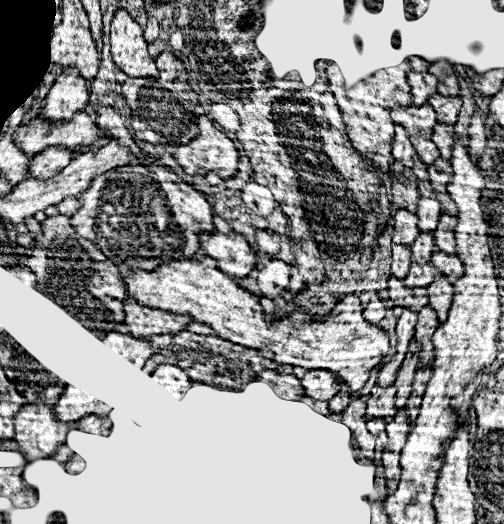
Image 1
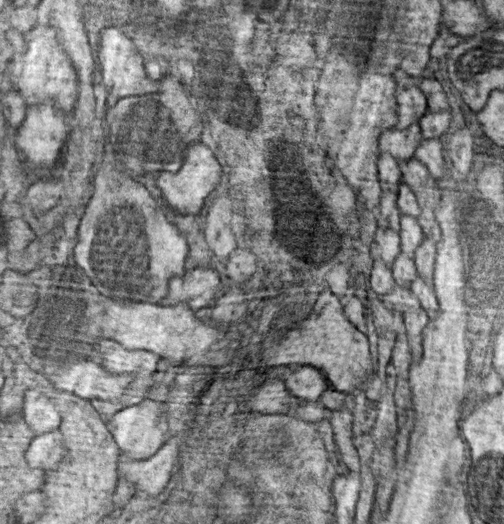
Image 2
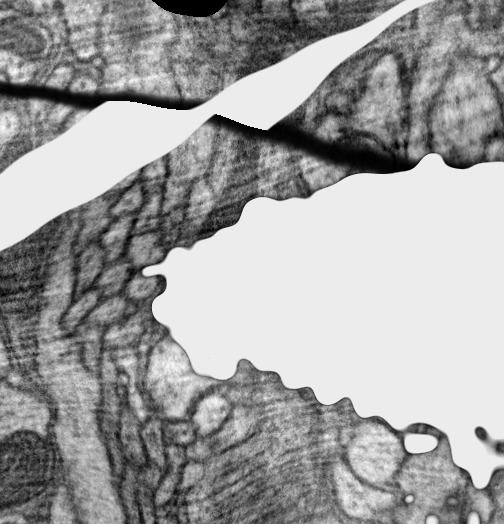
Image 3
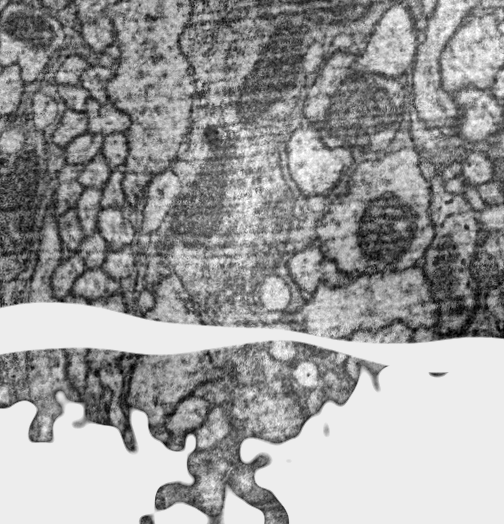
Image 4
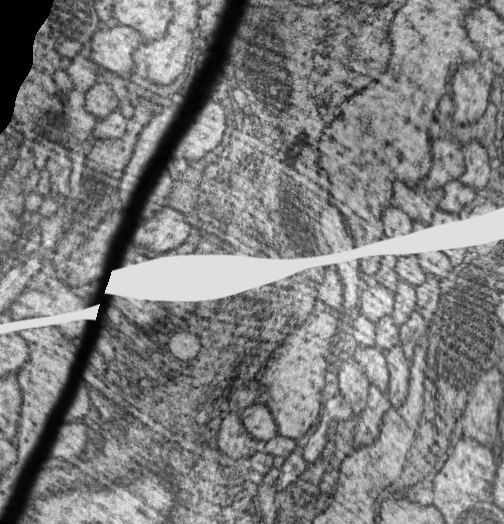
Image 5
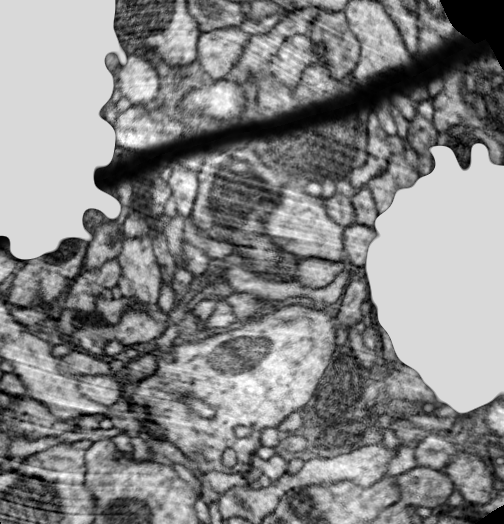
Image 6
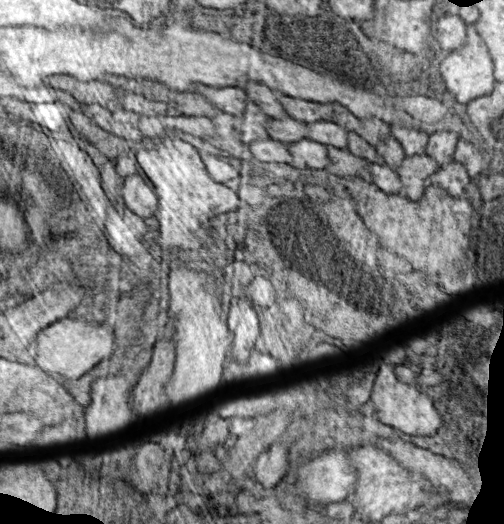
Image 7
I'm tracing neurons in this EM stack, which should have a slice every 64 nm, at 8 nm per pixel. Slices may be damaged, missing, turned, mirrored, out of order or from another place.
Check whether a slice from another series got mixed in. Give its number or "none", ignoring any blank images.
6

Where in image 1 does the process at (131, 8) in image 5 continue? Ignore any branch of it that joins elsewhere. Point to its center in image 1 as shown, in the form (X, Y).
(74, 40)

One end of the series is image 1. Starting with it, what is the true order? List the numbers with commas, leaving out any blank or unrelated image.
1, 7, 2, 3, 4, 5

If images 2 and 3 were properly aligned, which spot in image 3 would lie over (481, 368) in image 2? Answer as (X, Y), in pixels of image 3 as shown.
(21, 368)

